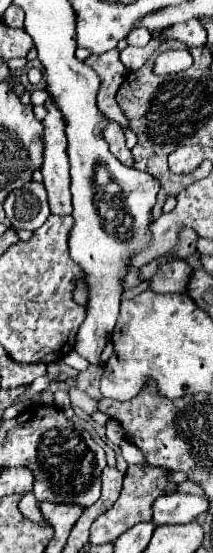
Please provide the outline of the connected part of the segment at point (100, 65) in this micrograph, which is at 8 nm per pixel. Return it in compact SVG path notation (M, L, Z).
M113 48L105 54L95 56L95 70L97 70L97 76L101 78L101 86L99 86L99 94L97 94L99 110L109 120L115 120L123 128L127 128L127 116L123 114L119 104L115 102L115 94L127 74L125 66L119 62L119 50Z

